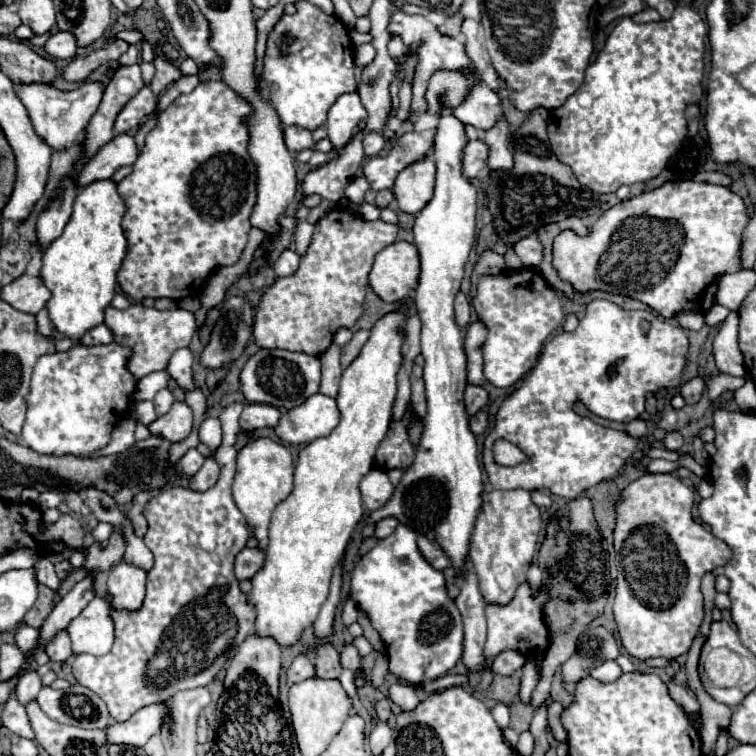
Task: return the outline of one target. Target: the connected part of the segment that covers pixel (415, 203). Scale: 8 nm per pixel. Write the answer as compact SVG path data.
M430 155L410 163L398 173L392 193L402 211L418 213L430 201L434 191L434 173L436 165Z

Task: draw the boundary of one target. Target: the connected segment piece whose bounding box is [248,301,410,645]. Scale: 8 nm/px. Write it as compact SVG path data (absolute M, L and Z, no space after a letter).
M400 301L400 307L380 317L372 331L370 339L364 343L360 355L344 369L340 389L338 389L338 409L340 409L340 423L334 427L334 431L326 437L318 437L312 443L308 443L300 455L298 465L294 469L294 489L292 493L278 503L278 507L272 513L270 523L270 541L266 547L266 563L260 573L252 577L252 591L248 595L248 601L256 607L256 633L274 637L280 645L292 645L298 641L300 633L314 623L316 613L320 611L320 605L328 597L330 577L336 567L336 563L342 559L346 543L358 525L358 521L364 515L362 497L360 497L360 481L362 477L372 469L374 453L384 439L390 417L392 417L392 405L396 399L396 375L402 367L404 355L404 327L408 321L408 303Z

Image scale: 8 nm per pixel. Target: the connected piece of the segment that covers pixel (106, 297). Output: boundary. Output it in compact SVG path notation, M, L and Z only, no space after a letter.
M112 179L94 181L78 191L64 233L42 253L42 281L52 293L46 307L54 327L70 339L100 325L104 309L116 293L116 273L128 253L122 229L124 213L126 205L118 193L118 183Z

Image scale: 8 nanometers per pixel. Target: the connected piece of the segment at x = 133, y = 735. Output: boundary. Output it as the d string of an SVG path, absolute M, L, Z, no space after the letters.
M152 703L136 711L128 721L108 727L108 743L124 743L132 747L144 747L146 741L156 735L168 715L166 703Z

